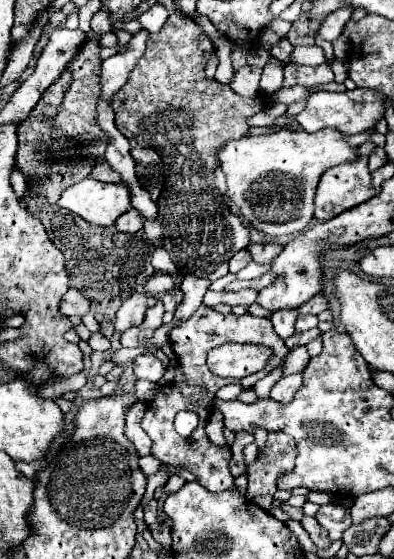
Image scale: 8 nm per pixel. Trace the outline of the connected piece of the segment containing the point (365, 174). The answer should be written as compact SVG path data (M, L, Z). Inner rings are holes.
M365 142L361 146L361 158L357 162L351 162L351 164L339 164L335 168L329 168L323 176L321 176L321 182L317 186L317 194L315 194L315 218L325 222L325 220L331 220L335 216L339 216L341 212L353 208L353 206L359 206L363 202L367 202L369 198L375 196L375 188L373 188L373 182L371 182L371 174L367 170L367 158L371 154L371 150L375 148L373 142Z

